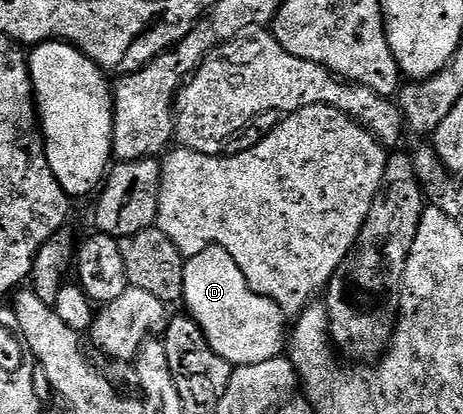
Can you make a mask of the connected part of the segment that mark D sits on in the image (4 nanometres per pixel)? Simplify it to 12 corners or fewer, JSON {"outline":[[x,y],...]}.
{"outline":[[231,254],[186,259],[184,307],[234,367],[280,357],[287,316]]}

